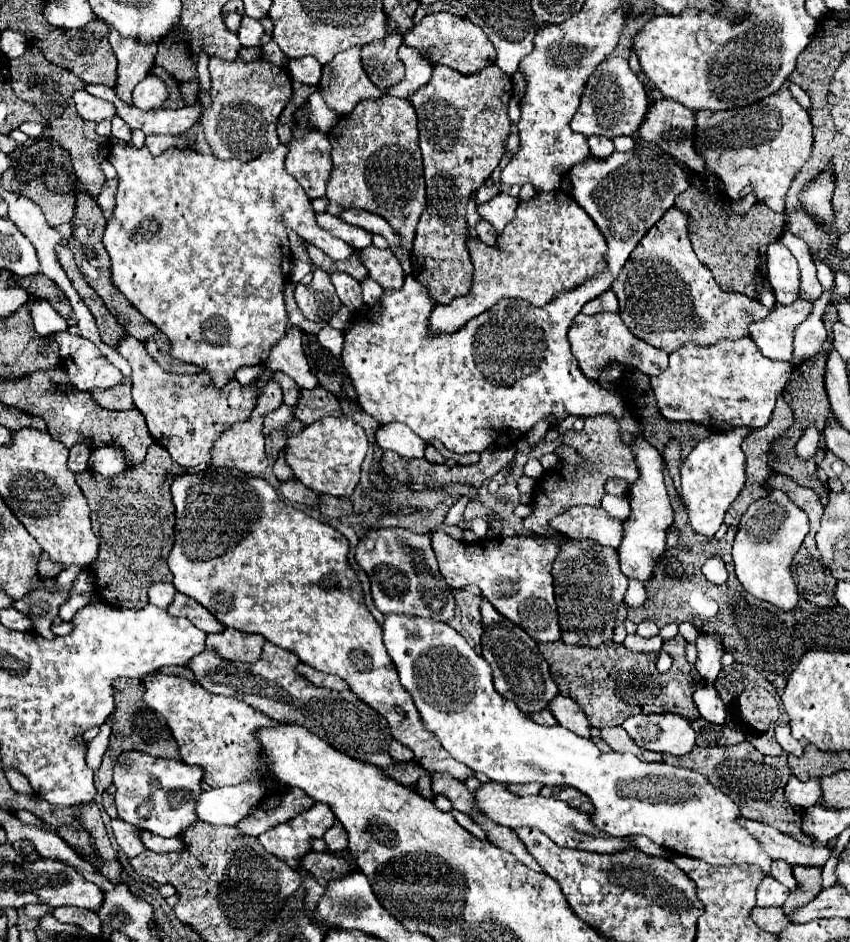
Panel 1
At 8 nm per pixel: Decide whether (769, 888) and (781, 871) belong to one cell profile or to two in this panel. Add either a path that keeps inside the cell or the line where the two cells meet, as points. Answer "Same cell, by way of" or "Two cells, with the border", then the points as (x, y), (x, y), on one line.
Two cells, with the border (770, 875), (774, 877), (776, 881), (779, 881), (782, 885), (785, 885), (785, 888), (788, 888), (792, 893)

